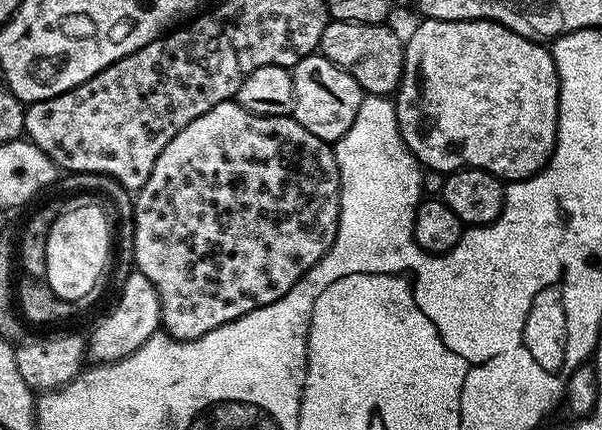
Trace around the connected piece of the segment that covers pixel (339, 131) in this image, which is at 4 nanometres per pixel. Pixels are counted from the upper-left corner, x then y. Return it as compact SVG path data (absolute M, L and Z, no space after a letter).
M319 54L302 58L290 71L294 82L294 106L291 115L302 126L306 126L310 134L329 142L341 140L358 114L362 99L358 82L354 82L354 78L346 74L346 70Z

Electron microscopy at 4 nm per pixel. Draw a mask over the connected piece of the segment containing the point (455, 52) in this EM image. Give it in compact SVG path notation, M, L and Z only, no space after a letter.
M429 20L419 21L421 24L404 40L404 69L400 86L394 93L396 117L402 138L413 156L420 161L425 169L440 171L445 174L462 168L481 168L490 174L499 176L505 182L527 180L535 176L547 165L556 146L556 119L560 117L560 79L554 66L551 51L543 43L526 38L522 34L514 34L501 24L492 20Z

